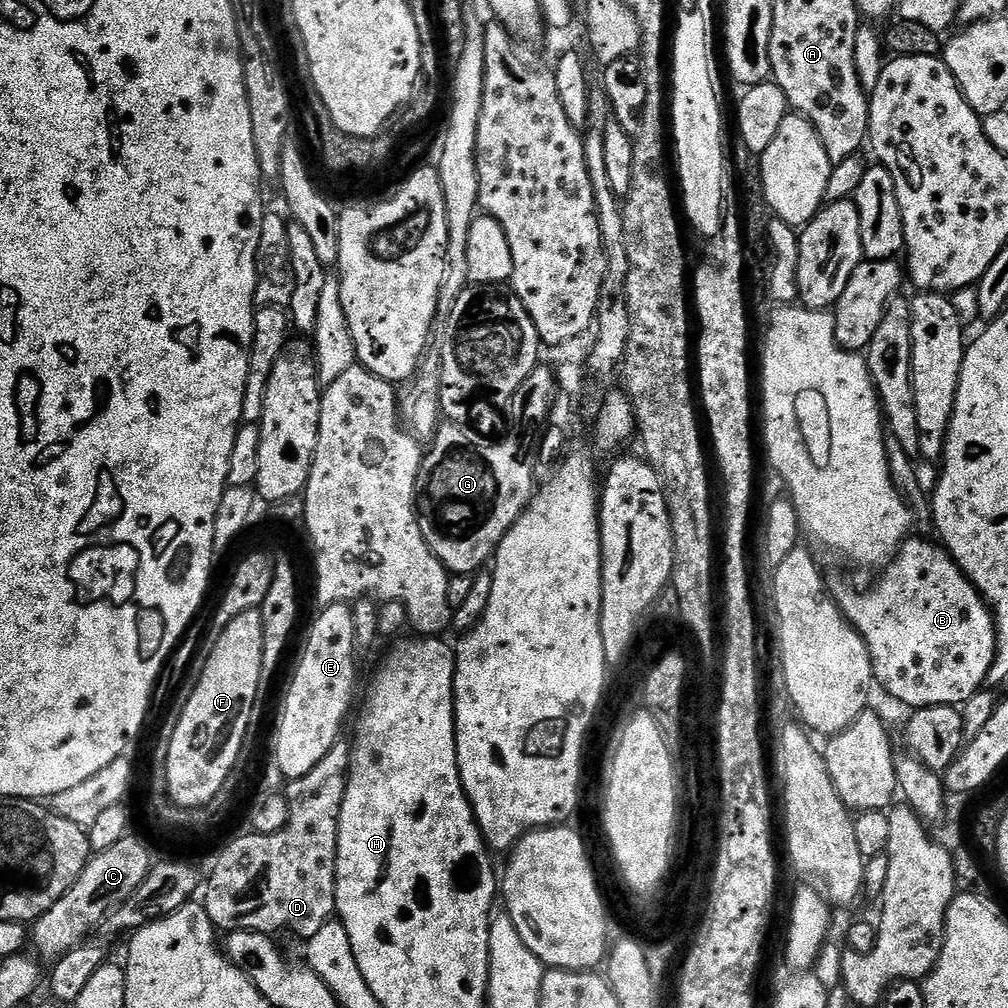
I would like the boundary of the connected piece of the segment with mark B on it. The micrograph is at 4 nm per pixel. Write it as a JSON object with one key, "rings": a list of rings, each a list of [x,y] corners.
{"rings":[[[905,540],[879,576],[880,585],[869,592],[844,588],[834,596],[840,613],[860,633],[868,647],[875,683],[879,687],[881,684],[908,710],[963,706],[985,687],[996,657],[996,621],[984,597],[977,593],[947,551],[939,543],[931,544],[928,540]]]}

